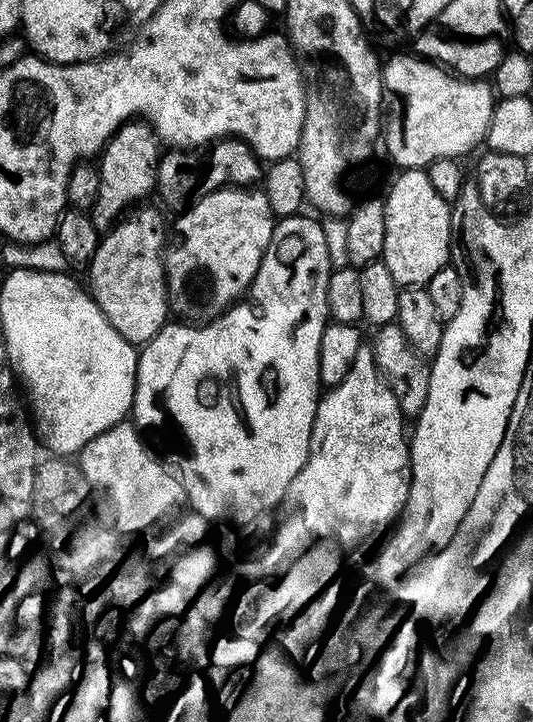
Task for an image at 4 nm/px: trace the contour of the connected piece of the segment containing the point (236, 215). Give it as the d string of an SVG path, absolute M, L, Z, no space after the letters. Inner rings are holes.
M225 186L199 198L197 204L189 203L173 224L171 221L172 237L167 237L163 250L168 307L173 317L184 322L215 318L247 293L274 227L266 194L259 187Z

